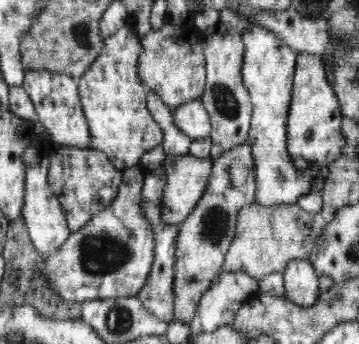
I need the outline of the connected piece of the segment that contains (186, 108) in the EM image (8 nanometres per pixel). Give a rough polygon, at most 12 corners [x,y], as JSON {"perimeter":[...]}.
{"perimeter":[[200,99],[173,111],[175,128],[189,139],[210,137],[210,116]]}

